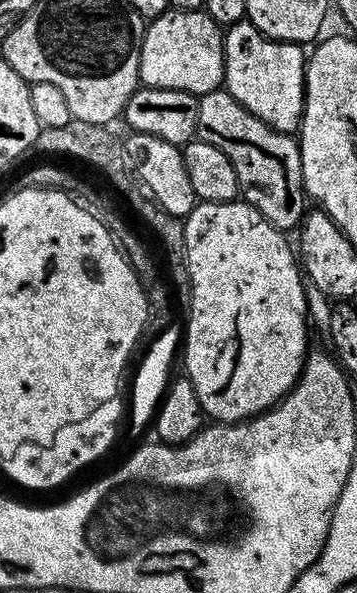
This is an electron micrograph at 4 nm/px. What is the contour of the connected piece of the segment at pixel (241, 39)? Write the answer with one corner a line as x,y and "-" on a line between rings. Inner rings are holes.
248,19
224,29
224,91
229,92
255,118
280,132
296,133
305,109
305,62
302,45
284,40
271,40
-
302,52
302,53
301,53

